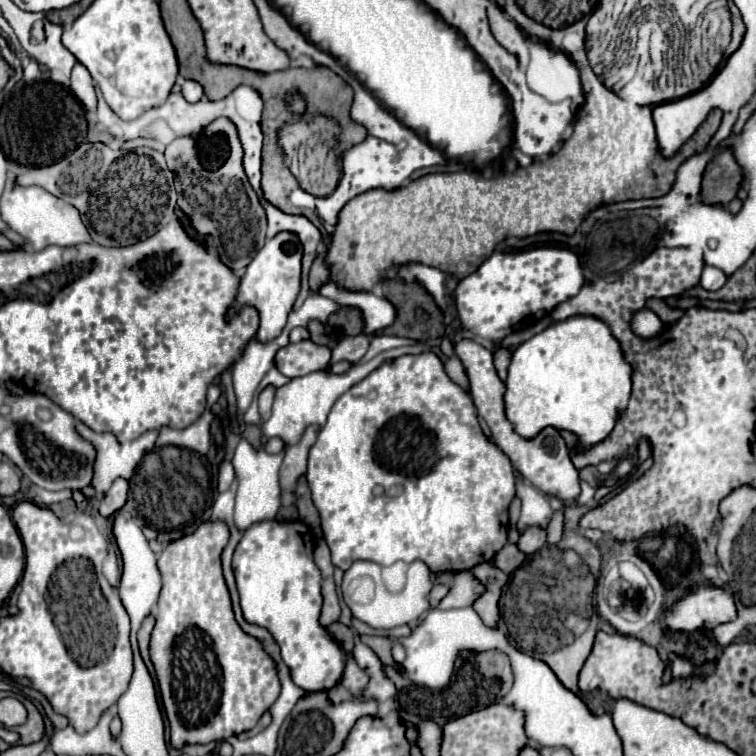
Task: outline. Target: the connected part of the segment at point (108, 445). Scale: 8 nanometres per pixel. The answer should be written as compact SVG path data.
M81 421L77 423L77 431L83 439L91 441L97 449L97 461L95 461L95 479L93 487L97 493L107 493L111 483L119 477L131 479L135 473L135 467L143 459L151 447L155 447L155 439L159 437L159 431L147 431L141 437L137 437L131 443L119 443L115 435L111 433L95 433Z

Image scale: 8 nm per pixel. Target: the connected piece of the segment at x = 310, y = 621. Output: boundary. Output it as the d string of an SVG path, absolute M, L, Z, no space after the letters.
M263 521L251 525L233 555L233 573L247 623L271 631L291 679L307 693L329 691L341 681L345 653L319 623L323 609L321 571L313 561L315 537L303 521Z

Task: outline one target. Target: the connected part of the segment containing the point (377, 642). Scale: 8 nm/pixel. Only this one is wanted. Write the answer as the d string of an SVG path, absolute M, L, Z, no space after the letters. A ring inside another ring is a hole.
M365 635L363 643L367 643L375 651L375 655L379 655L379 659L381 659L383 665L397 667L395 661L393 661L393 657L391 657L391 647L393 647L391 639L387 639L387 637L375 637L375 635Z

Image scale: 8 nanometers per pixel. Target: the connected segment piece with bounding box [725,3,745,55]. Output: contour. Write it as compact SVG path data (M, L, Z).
M729 3L729 9L731 9L731 19L733 19L733 37L731 37L731 43L729 43L727 51L725 51L727 55L731 55L739 47L739 43L743 39L743 33L745 33L745 25L741 21L741 15L739 15L737 7L733 3Z

